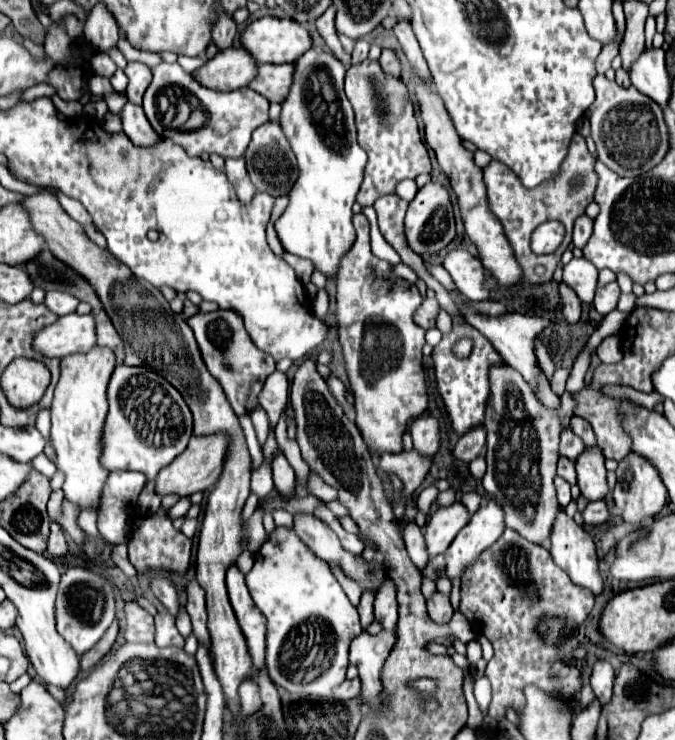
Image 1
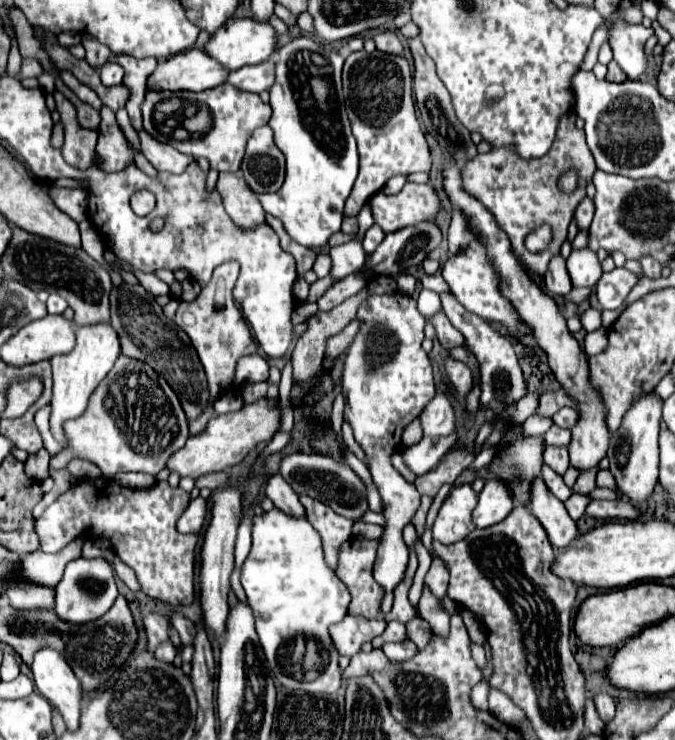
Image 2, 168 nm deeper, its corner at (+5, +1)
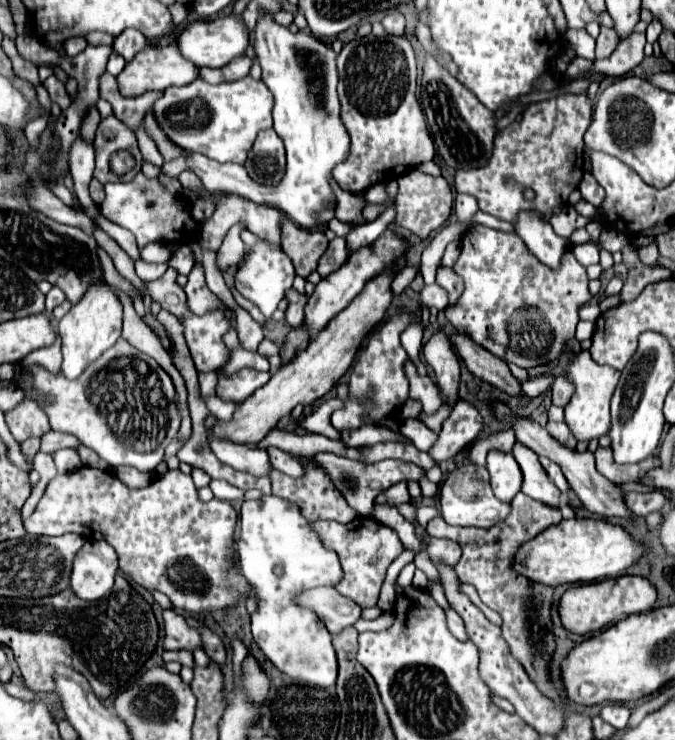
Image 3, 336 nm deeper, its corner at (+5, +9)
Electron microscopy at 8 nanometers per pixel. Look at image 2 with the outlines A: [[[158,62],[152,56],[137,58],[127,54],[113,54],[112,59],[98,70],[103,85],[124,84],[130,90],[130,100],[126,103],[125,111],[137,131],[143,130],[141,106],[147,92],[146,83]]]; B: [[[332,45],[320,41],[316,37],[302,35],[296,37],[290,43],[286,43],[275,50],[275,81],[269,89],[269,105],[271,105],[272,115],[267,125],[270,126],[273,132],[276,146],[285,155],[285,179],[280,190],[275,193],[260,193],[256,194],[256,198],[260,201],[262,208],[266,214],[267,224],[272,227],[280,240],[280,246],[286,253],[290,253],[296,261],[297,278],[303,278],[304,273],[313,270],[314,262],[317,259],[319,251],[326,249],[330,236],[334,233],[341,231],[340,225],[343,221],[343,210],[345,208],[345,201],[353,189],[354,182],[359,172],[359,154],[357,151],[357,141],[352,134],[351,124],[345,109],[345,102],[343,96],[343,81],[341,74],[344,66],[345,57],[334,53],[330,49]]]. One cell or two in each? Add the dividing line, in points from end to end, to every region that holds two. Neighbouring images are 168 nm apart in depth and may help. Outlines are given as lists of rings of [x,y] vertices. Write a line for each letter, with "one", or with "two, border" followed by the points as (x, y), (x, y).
A: two, border (111, 59), (122, 67), (123, 83)
B: two, border (267, 214), (276, 216), (292, 239), (309, 248), (319, 250)

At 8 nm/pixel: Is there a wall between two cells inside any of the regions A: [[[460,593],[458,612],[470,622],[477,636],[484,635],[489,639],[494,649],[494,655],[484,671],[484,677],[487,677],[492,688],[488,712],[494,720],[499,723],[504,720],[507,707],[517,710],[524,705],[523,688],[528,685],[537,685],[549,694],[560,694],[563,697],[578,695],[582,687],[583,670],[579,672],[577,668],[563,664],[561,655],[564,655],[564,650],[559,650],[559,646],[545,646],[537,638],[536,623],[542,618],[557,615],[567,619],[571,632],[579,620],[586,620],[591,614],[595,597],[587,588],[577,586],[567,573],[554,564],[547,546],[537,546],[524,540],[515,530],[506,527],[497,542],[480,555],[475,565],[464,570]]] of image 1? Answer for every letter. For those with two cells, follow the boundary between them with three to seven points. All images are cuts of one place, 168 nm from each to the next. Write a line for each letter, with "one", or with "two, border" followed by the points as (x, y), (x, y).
A: one

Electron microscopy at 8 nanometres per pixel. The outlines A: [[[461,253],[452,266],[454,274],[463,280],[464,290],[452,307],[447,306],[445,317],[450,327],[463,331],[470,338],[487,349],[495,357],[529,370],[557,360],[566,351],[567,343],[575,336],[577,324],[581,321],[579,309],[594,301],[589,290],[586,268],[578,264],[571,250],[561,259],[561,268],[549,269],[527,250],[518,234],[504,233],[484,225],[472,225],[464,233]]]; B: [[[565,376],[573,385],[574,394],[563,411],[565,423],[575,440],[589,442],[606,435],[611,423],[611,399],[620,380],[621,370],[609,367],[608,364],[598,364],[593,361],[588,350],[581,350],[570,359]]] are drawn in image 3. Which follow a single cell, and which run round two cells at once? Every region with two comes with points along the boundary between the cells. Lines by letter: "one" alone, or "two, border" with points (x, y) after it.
A: one
B: one

